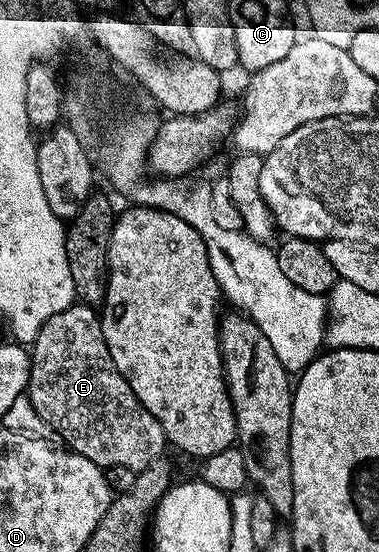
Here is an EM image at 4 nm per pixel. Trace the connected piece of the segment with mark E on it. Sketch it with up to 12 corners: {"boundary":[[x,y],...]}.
{"boundary":[[99,313],[44,322],[25,395],[69,451],[141,472],[160,422],[116,370]]}

